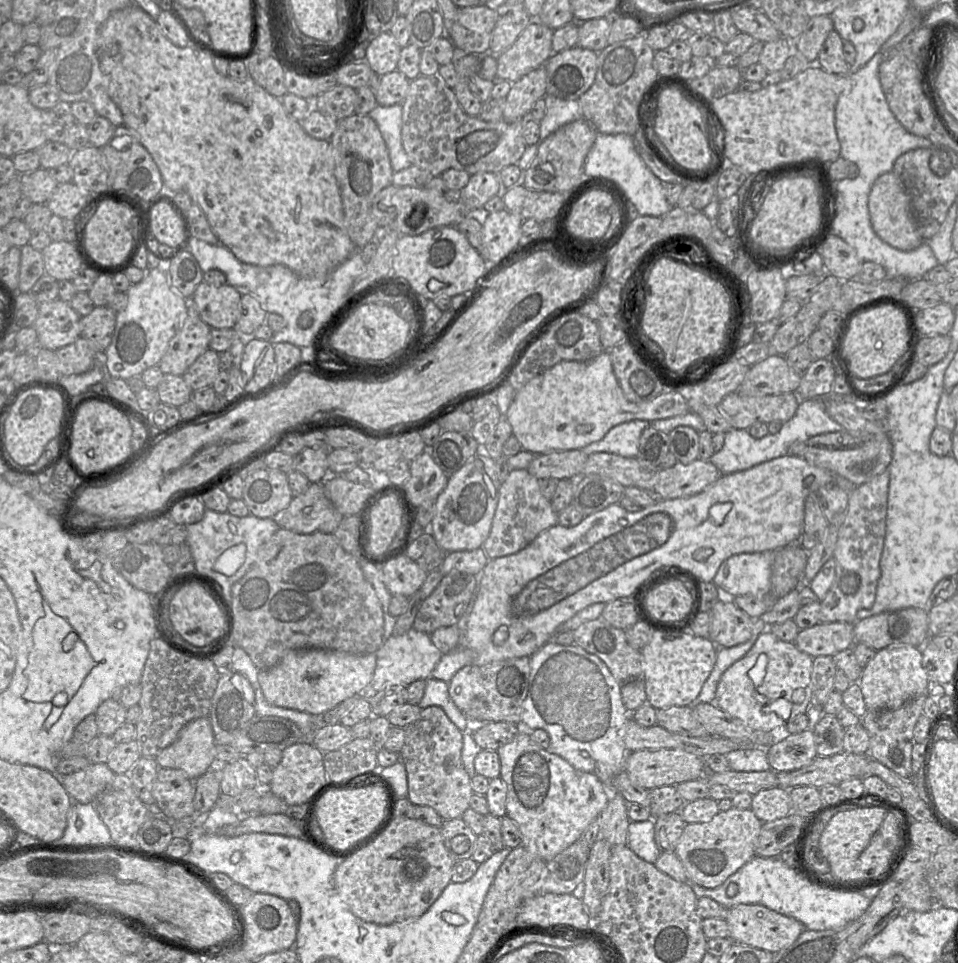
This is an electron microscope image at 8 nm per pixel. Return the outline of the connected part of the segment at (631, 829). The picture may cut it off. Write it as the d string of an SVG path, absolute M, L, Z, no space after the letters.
M654 820L633 822L628 826L627 846L641 859L654 864L661 852L654 838Z

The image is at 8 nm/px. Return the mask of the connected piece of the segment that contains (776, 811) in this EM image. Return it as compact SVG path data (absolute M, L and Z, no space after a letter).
M772 787L759 791L752 797L750 809L763 823L786 817L792 812L789 789Z

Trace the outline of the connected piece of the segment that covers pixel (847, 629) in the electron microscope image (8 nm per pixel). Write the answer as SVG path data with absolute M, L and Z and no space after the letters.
M847 622L821 623L799 630L796 646L811 657L833 656L854 646L854 624Z

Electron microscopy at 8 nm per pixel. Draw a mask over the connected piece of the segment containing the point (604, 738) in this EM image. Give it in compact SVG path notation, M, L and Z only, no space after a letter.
M548 641L530 656L528 692L521 714L524 729L545 730L550 737L550 745L546 750L562 757L577 770L596 775L609 792L612 792L612 779L624 770L627 756L624 738L631 713L622 701L621 684L607 665L582 647Z

